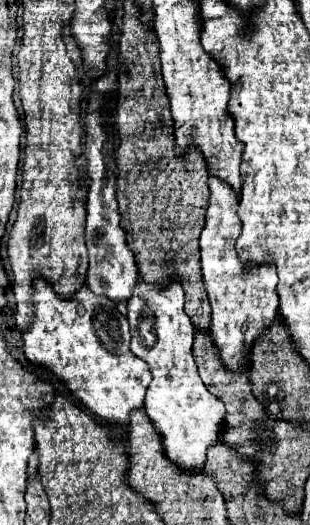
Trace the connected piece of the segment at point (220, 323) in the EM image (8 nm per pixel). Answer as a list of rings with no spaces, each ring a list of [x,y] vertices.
[[[208,176],[210,186],[210,206],[206,210],[206,226],[200,234],[202,252],[202,278],[206,284],[206,294],[212,306],[210,332],[220,356],[228,368],[236,368],[246,352],[256,342],[258,334],[274,322],[278,310],[276,294],[276,268],[272,262],[264,264],[244,264],[236,252],[236,238],[240,236],[240,220],[236,214],[238,194],[220,180],[218,176]]]

